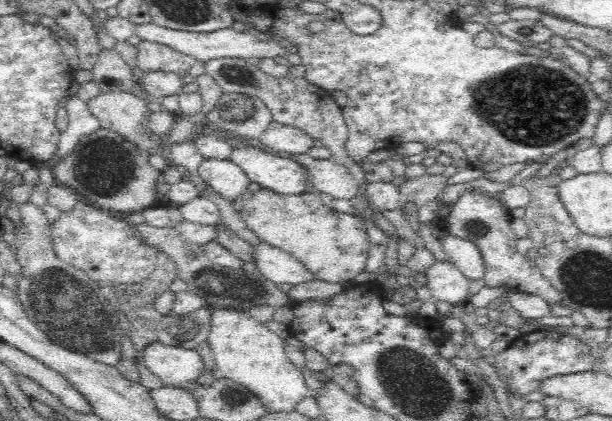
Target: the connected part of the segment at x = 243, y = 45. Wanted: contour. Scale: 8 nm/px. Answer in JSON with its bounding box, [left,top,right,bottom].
[134,22,290,62]

